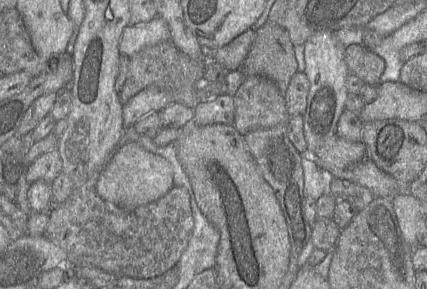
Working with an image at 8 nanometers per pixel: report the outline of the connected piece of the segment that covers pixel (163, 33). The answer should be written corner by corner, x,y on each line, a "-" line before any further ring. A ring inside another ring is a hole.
156,16
149,22
126,26
119,42
119,51
121,55
131,58
146,47
166,41
170,41
169,27
163,18

